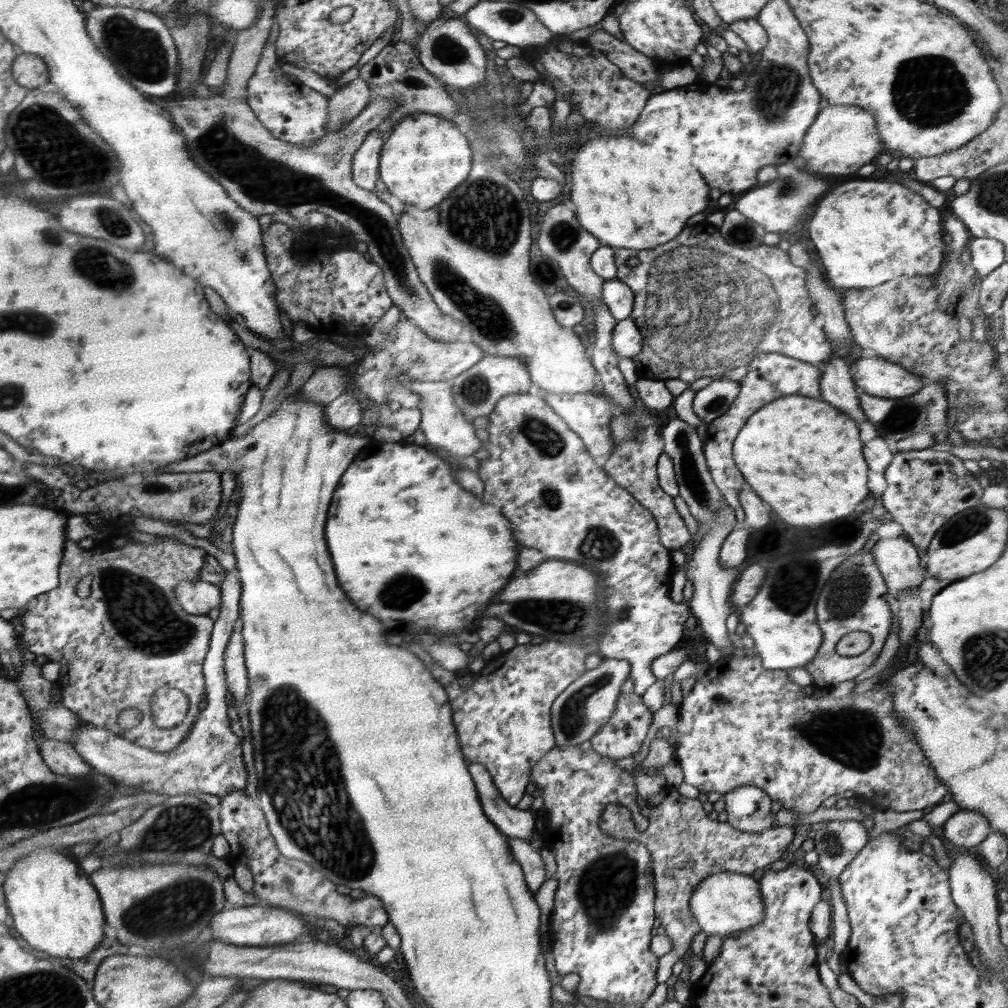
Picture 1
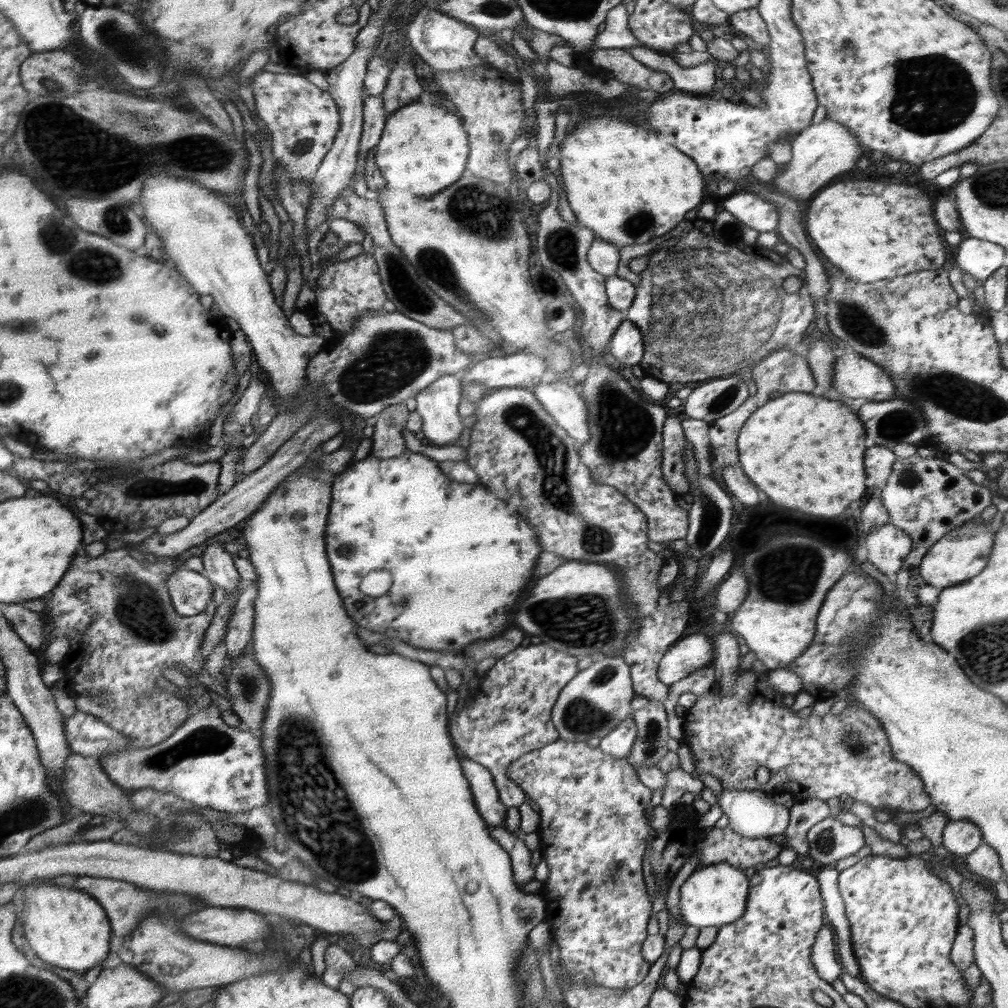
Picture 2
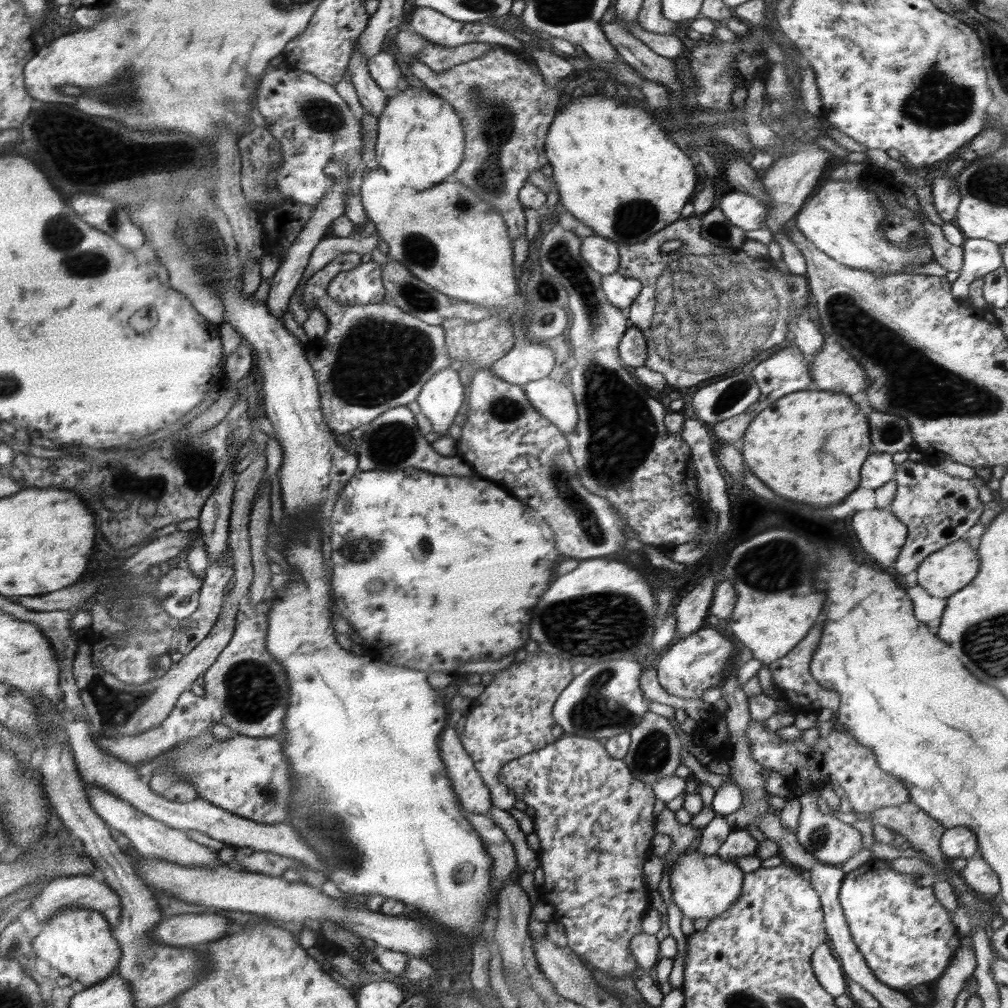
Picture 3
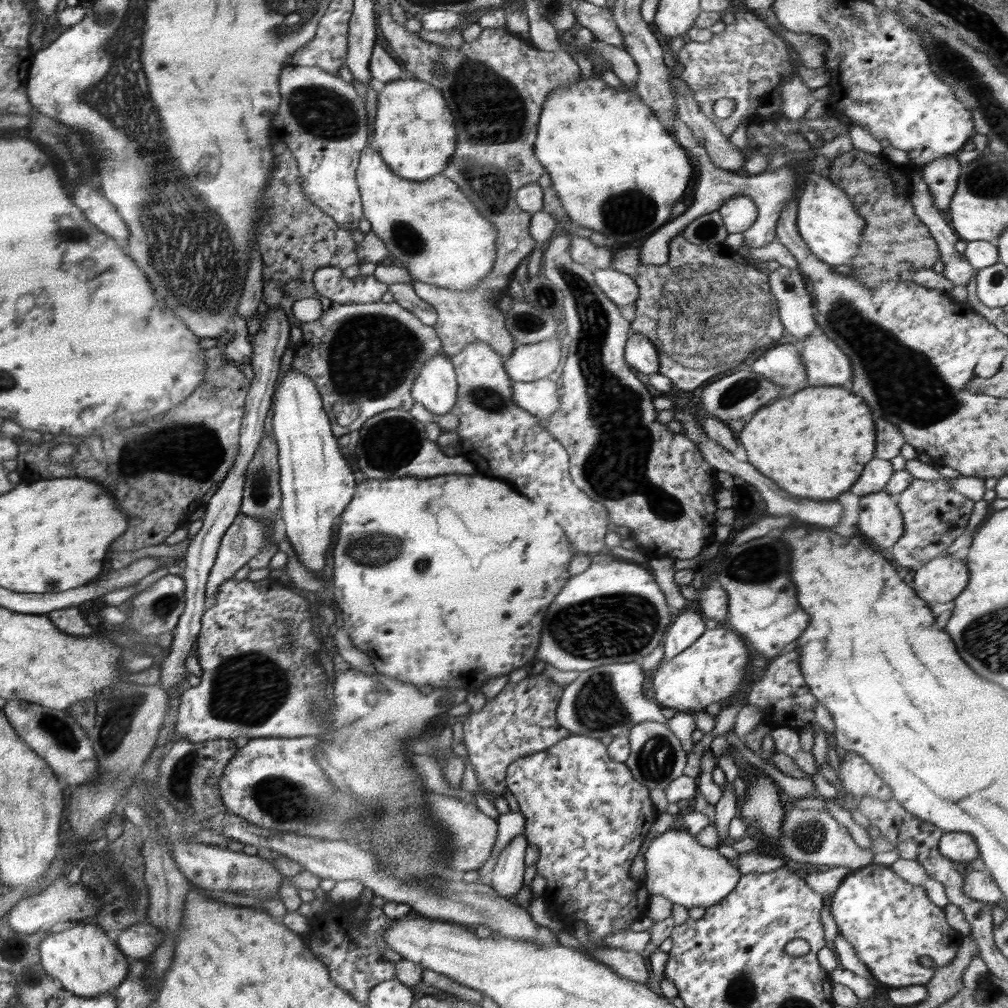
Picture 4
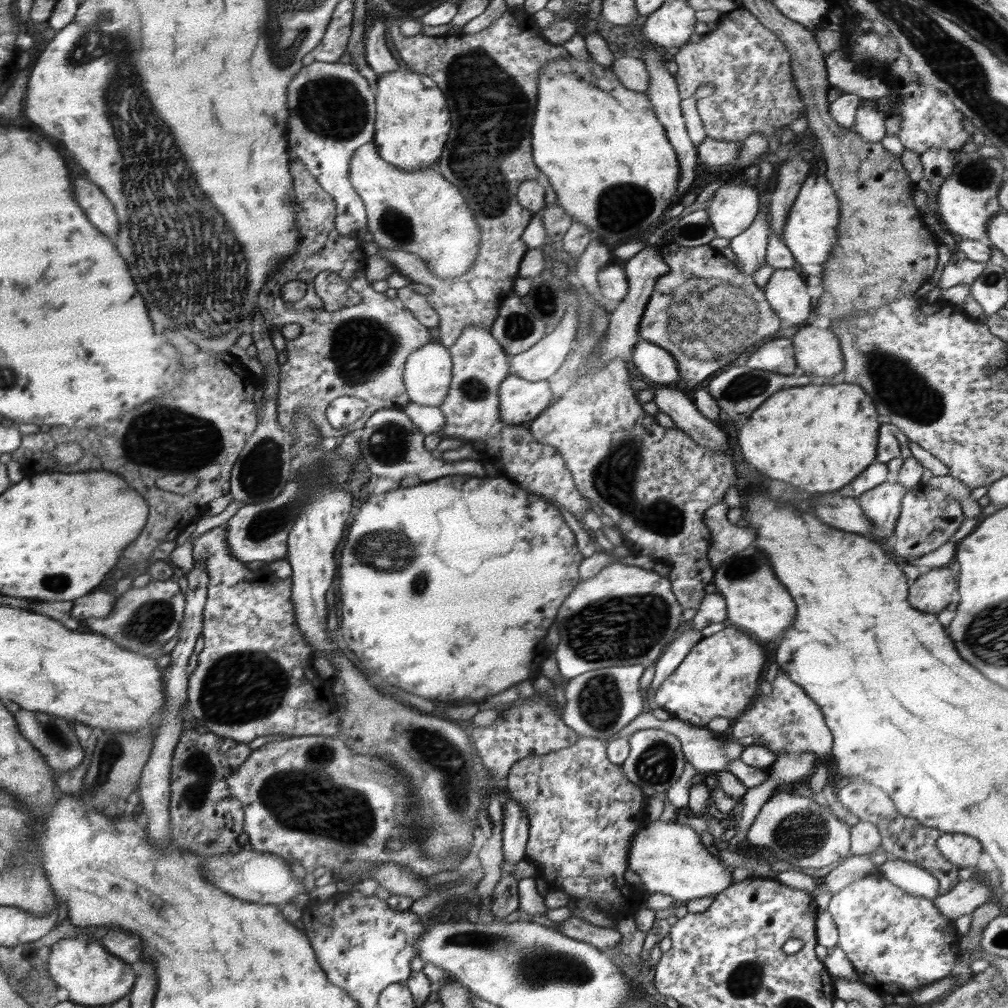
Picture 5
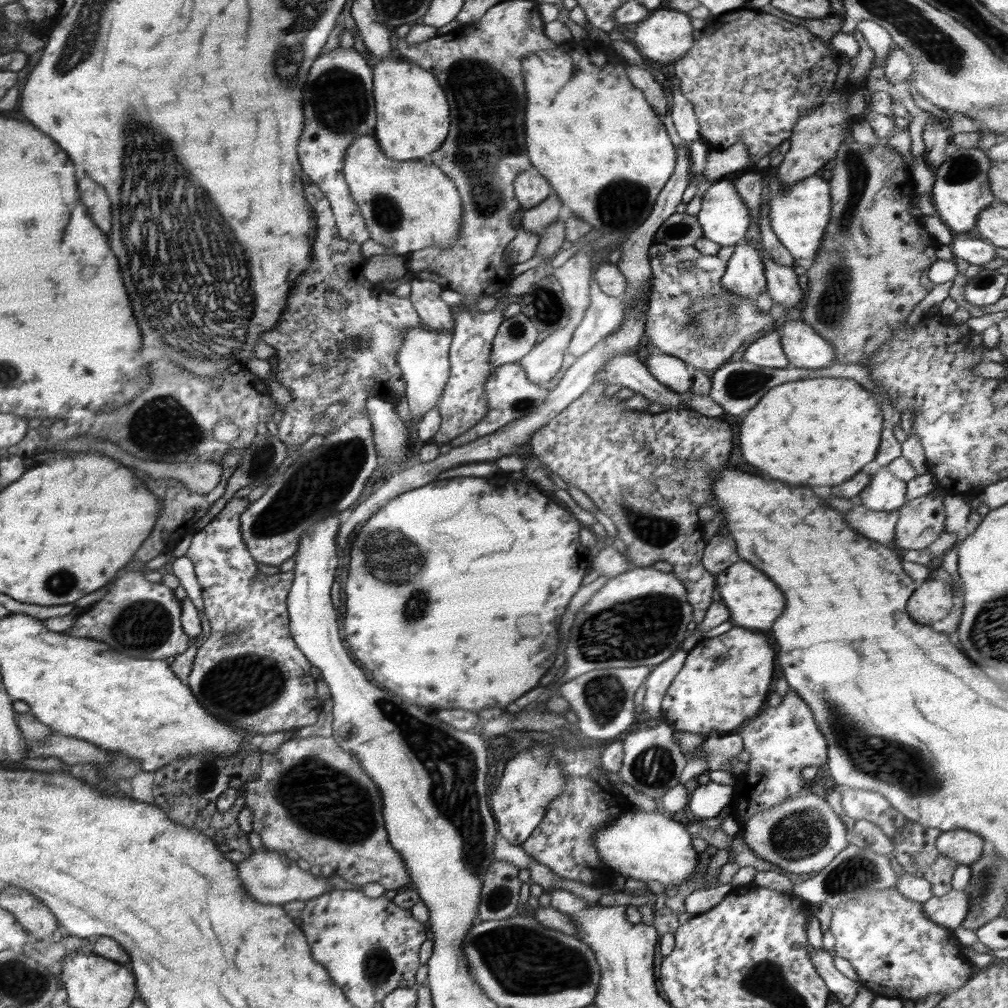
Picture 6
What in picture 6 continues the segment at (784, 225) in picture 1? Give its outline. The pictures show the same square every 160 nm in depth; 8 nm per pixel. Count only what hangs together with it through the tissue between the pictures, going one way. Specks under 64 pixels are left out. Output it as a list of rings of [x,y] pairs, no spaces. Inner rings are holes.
[[[725,177],[713,181],[710,188],[704,192],[704,196],[699,198],[699,206],[697,219],[704,237],[721,244],[721,246],[734,246],[743,240],[750,226],[750,209],[746,207],[742,197],[736,193],[733,180]]]

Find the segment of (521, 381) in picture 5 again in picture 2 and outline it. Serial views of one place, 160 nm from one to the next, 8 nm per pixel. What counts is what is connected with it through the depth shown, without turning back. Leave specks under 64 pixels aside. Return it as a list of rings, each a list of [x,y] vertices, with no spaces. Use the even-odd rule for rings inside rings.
[[[553,380],[551,384],[538,383],[532,390],[538,402],[555,419],[556,424],[563,428],[580,446],[589,441],[588,409],[578,388],[569,386],[565,380]]]

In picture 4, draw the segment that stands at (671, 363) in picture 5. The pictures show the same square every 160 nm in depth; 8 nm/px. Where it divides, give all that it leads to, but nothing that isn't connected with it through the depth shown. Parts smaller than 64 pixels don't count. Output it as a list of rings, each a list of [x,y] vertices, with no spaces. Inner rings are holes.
[[[634,333],[626,343],[624,358],[631,368],[642,374],[656,374],[659,372],[657,348],[642,333]]]

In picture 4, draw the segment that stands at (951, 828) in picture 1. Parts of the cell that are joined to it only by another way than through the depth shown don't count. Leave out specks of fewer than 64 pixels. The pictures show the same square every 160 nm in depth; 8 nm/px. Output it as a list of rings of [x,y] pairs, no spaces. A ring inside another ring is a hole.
[[[945,832],[937,848],[942,856],[956,863],[970,864],[979,857],[976,839],[967,832]]]

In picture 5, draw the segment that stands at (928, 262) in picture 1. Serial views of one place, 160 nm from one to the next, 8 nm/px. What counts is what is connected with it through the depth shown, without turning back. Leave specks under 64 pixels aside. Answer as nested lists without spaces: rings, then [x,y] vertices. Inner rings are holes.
[[[819,174],[807,177],[788,215],[781,234],[781,240],[791,250],[796,262],[822,264],[829,259],[831,248],[837,243],[840,200],[836,197],[831,183]]]

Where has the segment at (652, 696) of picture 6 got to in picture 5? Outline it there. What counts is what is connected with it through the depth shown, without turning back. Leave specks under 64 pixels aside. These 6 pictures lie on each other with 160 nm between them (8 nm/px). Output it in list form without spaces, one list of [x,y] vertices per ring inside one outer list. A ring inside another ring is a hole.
[[[691,629],[683,631],[668,647],[662,652],[662,655],[655,662],[655,676],[653,678],[652,690],[656,693],[660,686],[666,681],[666,677],[674,673],[682,660],[694,649],[698,642],[705,637],[700,630]]]

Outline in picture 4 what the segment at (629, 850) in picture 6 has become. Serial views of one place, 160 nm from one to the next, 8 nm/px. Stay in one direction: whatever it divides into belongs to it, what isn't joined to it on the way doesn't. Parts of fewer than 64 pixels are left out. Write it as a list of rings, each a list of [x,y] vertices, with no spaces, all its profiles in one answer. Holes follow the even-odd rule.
[[[672,827],[652,839],[644,852],[646,875],[641,885],[648,895],[664,896],[673,904],[690,907],[712,907],[734,891],[743,875],[715,847],[702,846],[688,831]]]

